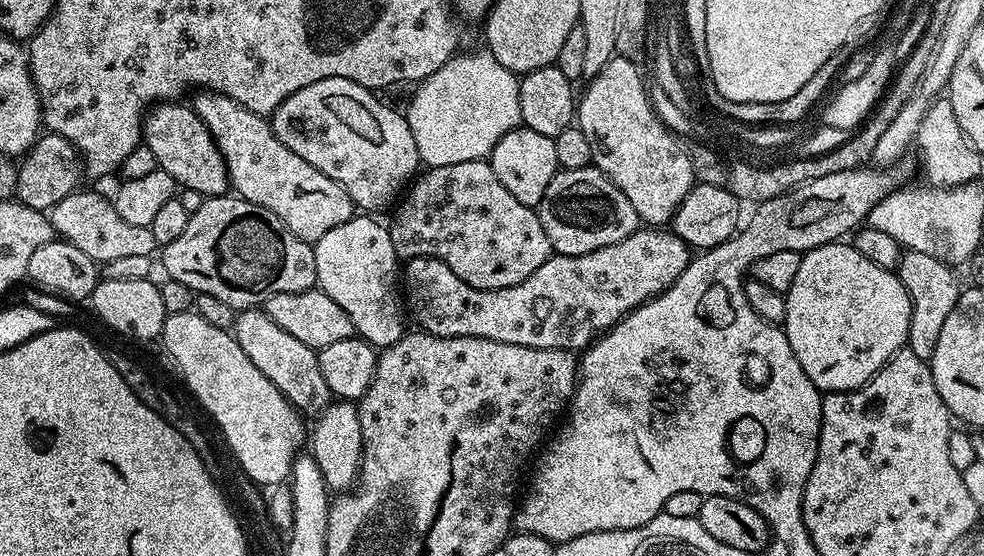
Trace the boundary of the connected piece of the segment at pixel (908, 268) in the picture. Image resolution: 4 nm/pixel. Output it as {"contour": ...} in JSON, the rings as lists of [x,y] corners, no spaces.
{"contour":[[[907,249],[900,257],[898,275],[912,303],[906,347],[926,361],[931,361],[934,346],[938,346],[938,334],[942,334],[942,325],[946,323],[950,310],[954,310],[954,302],[958,302],[962,291],[962,283],[952,272],[955,272],[953,265],[918,250]]]}

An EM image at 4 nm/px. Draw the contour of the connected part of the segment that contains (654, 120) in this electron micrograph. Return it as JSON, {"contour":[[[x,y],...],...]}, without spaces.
{"contour":[[[613,58],[597,76],[587,81],[588,89],[584,92],[584,97],[578,100],[578,127],[582,130],[582,134],[586,134],[586,138],[590,141],[590,154],[592,155],[592,164],[600,169],[602,175],[610,178],[614,182],[614,186],[618,186],[618,190],[622,190],[622,194],[626,194],[626,198],[630,198],[630,203],[634,205],[634,210],[638,210],[641,221],[648,226],[664,226],[671,221],[672,216],[678,210],[678,206],[682,202],[682,198],[686,198],[686,194],[694,186],[694,177],[692,175],[692,163],[688,157],[687,151],[682,147],[681,141],[666,127],[665,121],[657,115],[652,107],[652,101],[649,99],[649,89],[644,86],[644,80],[640,77],[640,72],[635,63],[630,60],[621,60]]]}

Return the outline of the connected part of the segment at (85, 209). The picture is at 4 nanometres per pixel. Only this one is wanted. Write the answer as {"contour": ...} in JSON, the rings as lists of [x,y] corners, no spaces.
{"contour":[[[77,190],[66,194],[66,198],[48,209],[46,215],[52,223],[53,233],[59,239],[78,246],[82,254],[86,254],[100,266],[114,262],[114,258],[152,256],[158,248],[151,228],[133,226],[126,222],[122,219],[122,214],[118,214],[115,203],[109,197],[107,200],[100,192]]]}

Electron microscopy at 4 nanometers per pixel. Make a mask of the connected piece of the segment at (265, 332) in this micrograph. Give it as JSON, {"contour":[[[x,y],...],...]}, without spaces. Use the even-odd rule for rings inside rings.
{"contour":[[[263,307],[245,308],[237,315],[234,335],[238,346],[278,386],[278,390],[292,404],[297,412],[305,417],[315,417],[333,403],[332,392],[326,386],[326,378],[322,378],[322,370],[318,367],[317,349],[306,346],[306,342],[298,342],[294,334],[286,334],[278,322],[274,322],[264,313]]]}

